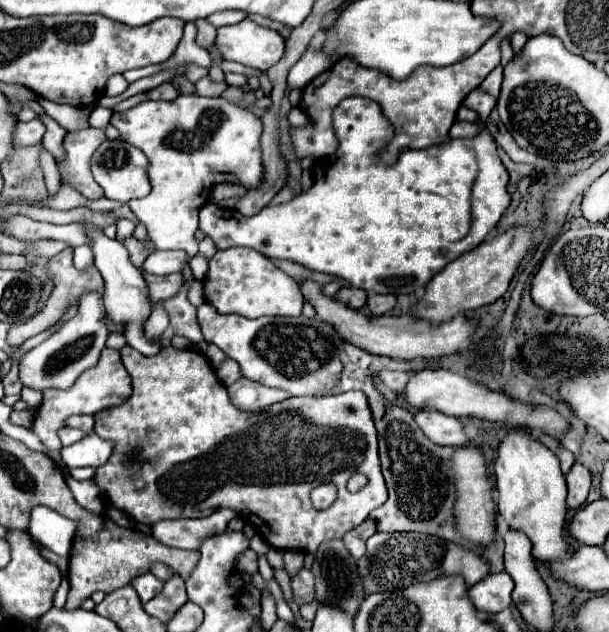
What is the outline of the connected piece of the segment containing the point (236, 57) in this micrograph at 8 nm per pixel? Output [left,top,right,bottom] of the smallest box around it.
[217,19,285,71]

